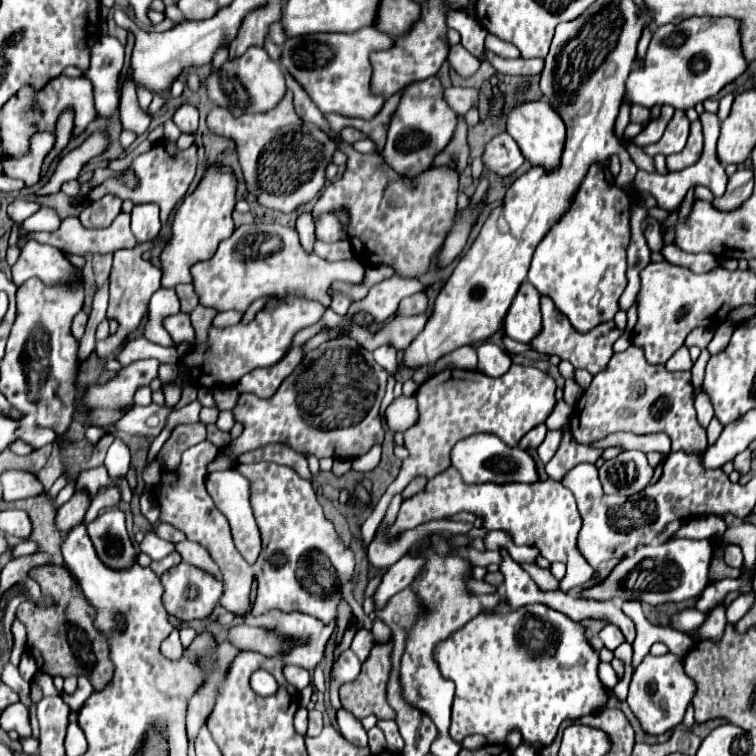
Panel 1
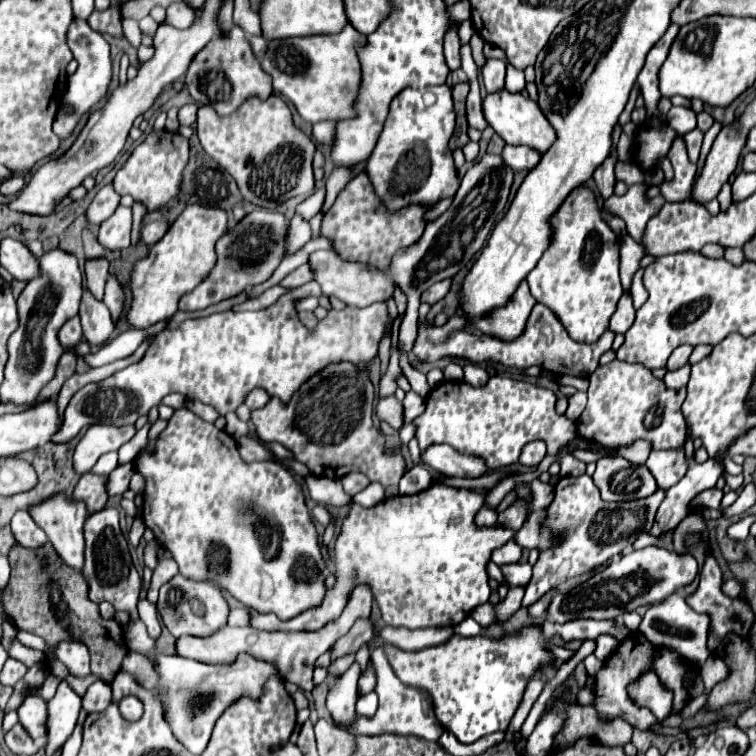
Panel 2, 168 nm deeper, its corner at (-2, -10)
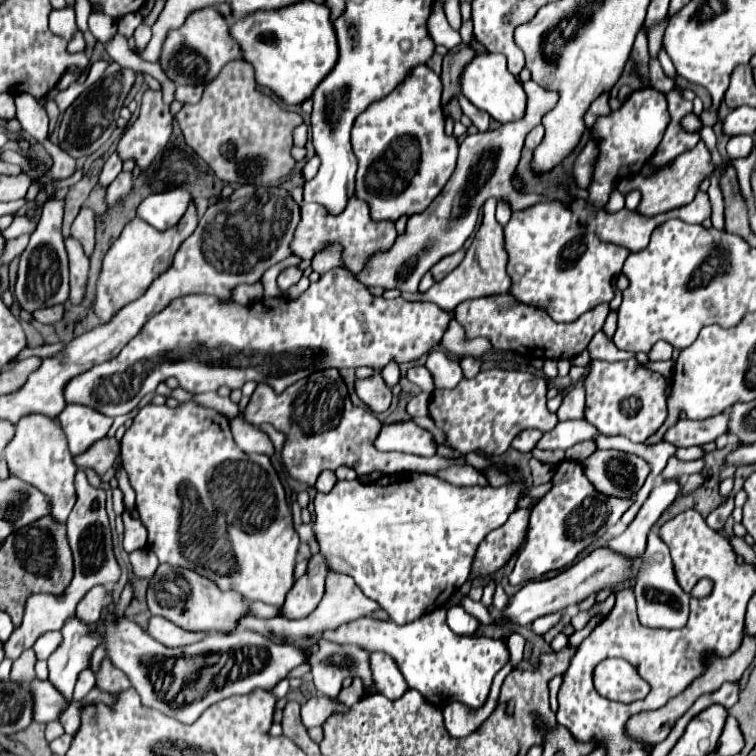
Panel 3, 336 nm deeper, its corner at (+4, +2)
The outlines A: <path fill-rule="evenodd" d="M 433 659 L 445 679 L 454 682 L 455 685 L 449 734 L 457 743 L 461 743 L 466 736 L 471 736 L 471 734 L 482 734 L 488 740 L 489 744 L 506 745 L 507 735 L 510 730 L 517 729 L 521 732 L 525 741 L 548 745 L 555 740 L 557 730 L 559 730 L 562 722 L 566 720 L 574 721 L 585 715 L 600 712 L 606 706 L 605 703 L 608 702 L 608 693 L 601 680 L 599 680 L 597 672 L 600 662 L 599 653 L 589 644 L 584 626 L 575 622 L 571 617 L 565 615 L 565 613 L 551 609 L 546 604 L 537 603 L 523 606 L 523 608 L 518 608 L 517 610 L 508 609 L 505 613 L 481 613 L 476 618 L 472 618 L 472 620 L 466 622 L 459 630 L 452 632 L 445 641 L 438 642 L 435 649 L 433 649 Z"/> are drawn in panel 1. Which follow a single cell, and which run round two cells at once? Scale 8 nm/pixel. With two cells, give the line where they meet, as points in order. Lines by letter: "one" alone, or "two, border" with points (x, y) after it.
A: one

